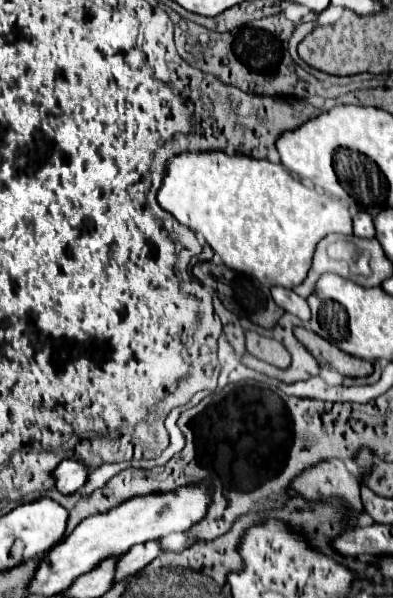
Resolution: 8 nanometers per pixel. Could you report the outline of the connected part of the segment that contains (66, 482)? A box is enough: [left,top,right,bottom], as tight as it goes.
[53,459,89,495]

